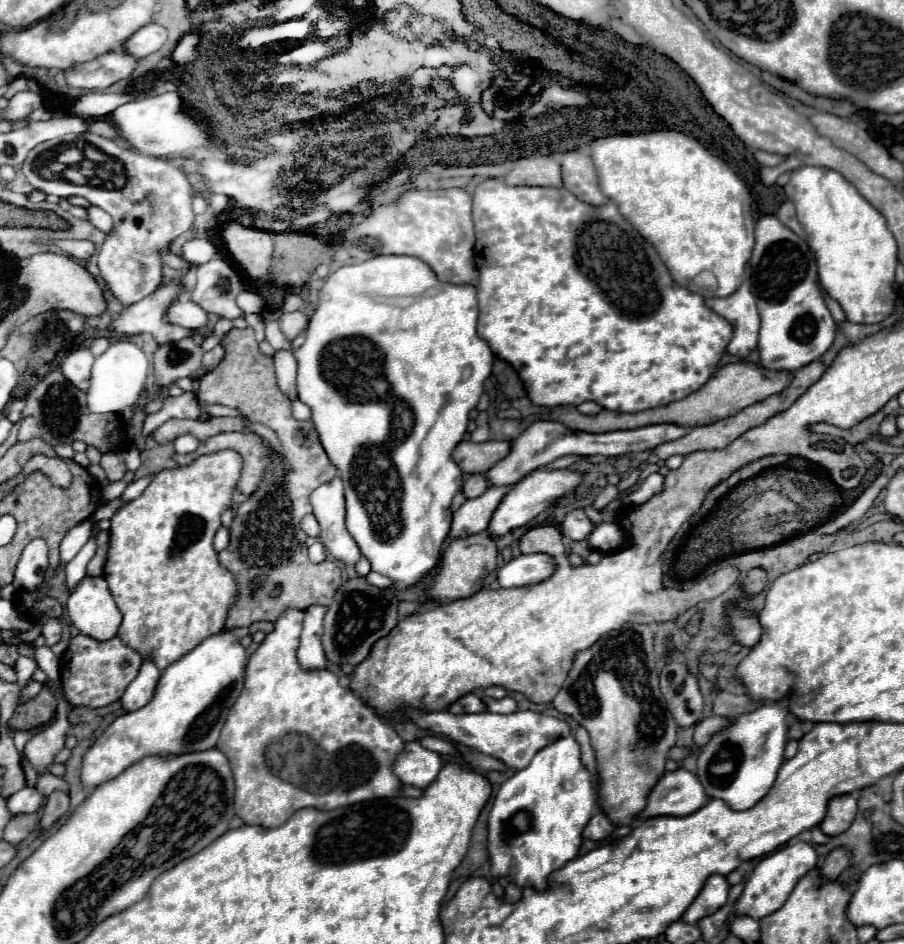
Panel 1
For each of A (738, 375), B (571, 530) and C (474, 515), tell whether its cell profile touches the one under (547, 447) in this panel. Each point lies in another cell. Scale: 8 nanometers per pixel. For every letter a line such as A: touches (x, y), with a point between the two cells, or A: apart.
A: touches (619, 429)
B: apart
C: touches (499, 486)

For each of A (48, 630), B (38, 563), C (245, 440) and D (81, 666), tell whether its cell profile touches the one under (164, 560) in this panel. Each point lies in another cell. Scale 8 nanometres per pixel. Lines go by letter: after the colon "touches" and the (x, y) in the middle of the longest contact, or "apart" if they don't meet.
A: apart
B: apart
C: touches (217, 452)
D: touches (130, 646)

